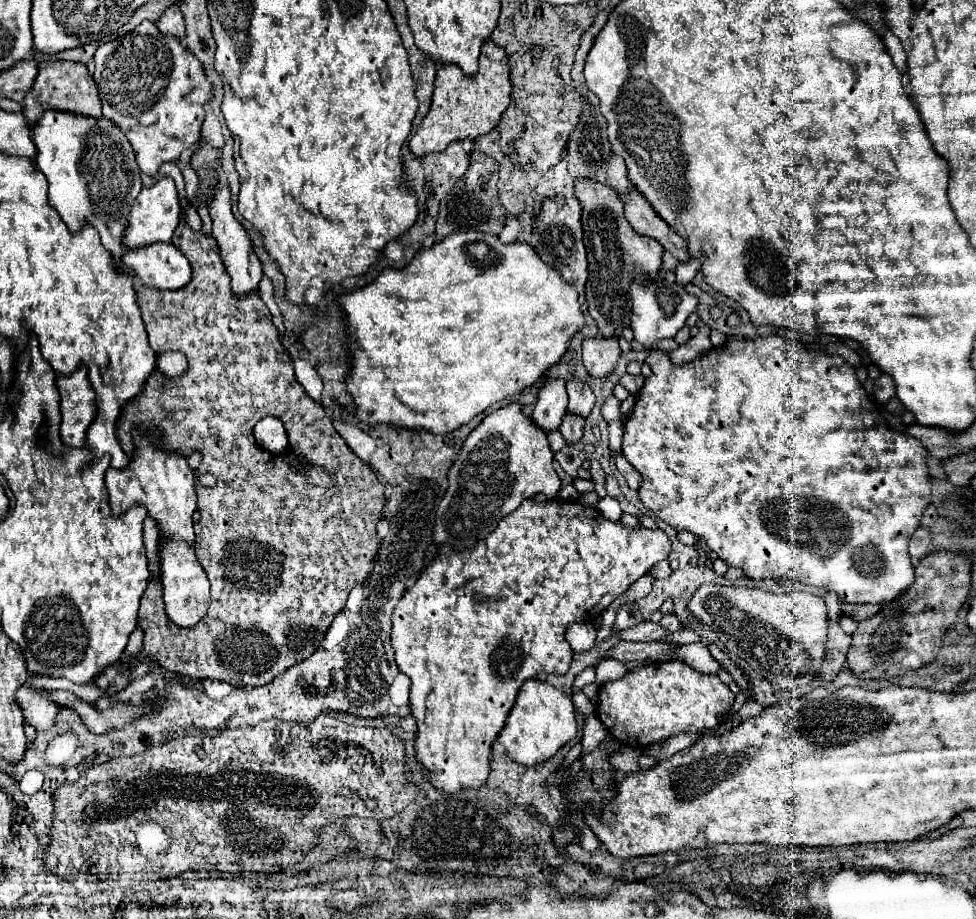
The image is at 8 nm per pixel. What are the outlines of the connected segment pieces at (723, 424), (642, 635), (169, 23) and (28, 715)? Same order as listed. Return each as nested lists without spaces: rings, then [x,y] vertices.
[[[758,336],[754,340],[728,340],[724,346],[718,346],[718,348],[710,348],[706,352],[702,352],[696,360],[692,362],[686,362],[686,364],[680,364],[680,366],[672,366],[670,368],[670,354],[666,350],[650,350],[648,352],[648,358],[646,358],[646,364],[652,368],[652,376],[648,376],[644,380],[644,386],[640,388],[638,392],[638,398],[636,398],[636,404],[632,408],[632,412],[626,416],[626,424],[624,424],[624,442],[622,442],[622,452],[626,456],[626,460],[642,474],[642,484],[638,488],[638,494],[640,494],[640,500],[642,504],[652,510],[660,520],[664,520],[666,524],[674,526],[676,530],[688,530],[692,532],[694,536],[702,536],[708,544],[708,548],[712,552],[716,552],[722,560],[728,562],[728,566],[738,566],[744,570],[744,574],[752,580],[762,580],[762,578],[790,578],[790,580],[798,580],[802,584],[810,584],[810,586],[820,586],[820,588],[828,588],[830,592],[836,592],[838,598],[842,602],[864,602],[864,604],[880,604],[880,602],[888,602],[888,600],[894,600],[898,598],[912,582],[914,582],[914,568],[912,568],[912,562],[910,562],[910,554],[908,554],[908,540],[910,536],[914,534],[914,530],[920,526],[920,518],[926,510],[926,506],[932,502],[932,484],[930,484],[930,474],[928,474],[928,462],[926,462],[926,456],[928,456],[928,450],[920,444],[920,440],[908,436],[908,434],[902,434],[902,432],[896,432],[892,430],[884,416],[880,414],[878,406],[876,406],[876,400],[872,396],[866,394],[866,390],[862,388],[862,384],[858,382],[856,378],[856,370],[838,354],[826,354],[822,350],[816,350],[812,346],[806,346],[802,342],[794,342],[794,340],[788,340],[786,336]]]
[[[650,620],[632,626],[628,630],[622,630],[618,636],[622,640],[638,640],[638,642],[654,642],[654,640],[664,640],[670,632],[662,624],[654,624]]]
[[[172,4],[164,10],[162,18],[158,20],[158,28],[160,32],[166,32],[166,34],[172,34],[172,36],[178,36],[180,40],[184,38],[184,16],[182,16],[182,10],[178,4]]]
[[[28,682],[16,692],[16,700],[22,708],[24,720],[32,724],[36,730],[46,730],[52,726],[54,716],[58,712],[58,704],[48,700],[44,692],[34,690]]]

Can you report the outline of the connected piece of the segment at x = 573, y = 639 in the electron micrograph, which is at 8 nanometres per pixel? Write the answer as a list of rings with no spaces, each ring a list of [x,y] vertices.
[[[578,622],[572,624],[566,632],[566,640],[574,652],[588,652],[596,644],[596,628],[592,622]]]

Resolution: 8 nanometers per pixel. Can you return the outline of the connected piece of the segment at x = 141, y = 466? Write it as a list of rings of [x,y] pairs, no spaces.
[[[136,426],[132,428],[134,440],[134,456],[130,464],[122,470],[108,468],[106,470],[106,488],[110,494],[112,514],[118,516],[126,512],[130,506],[142,504],[148,508],[148,516],[158,522],[160,528],[160,570],[164,584],[164,604],[166,614],[180,628],[190,628],[206,616],[210,604],[210,584],[204,568],[200,566],[192,542],[192,514],[196,510],[196,470],[190,468],[188,458],[180,452],[164,448],[164,436],[156,428],[152,432],[140,432]]]

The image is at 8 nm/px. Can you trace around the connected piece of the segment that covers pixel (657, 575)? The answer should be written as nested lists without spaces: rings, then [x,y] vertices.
[[[663,560],[655,564],[650,570],[650,574],[652,574],[652,577],[656,580],[668,578],[672,572],[668,560]]]

